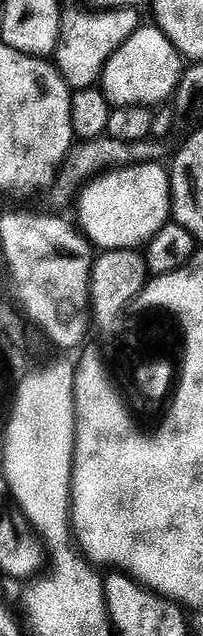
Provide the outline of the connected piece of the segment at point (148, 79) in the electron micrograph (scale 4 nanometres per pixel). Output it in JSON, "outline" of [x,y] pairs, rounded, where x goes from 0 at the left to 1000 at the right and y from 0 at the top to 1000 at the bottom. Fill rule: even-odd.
{"outline":[[[704,39],[517,104],[493,138],[547,165],[596,165],[611,156],[670,156],[675,165],[754,168],[759,160],[798,160],[813,154],[823,159],[872,142],[901,108],[906,93],[823,53],[783,47],[773,39]],[[719,90],[739,90],[744,97]],[[601,148],[621,154],[601,154]]]}

